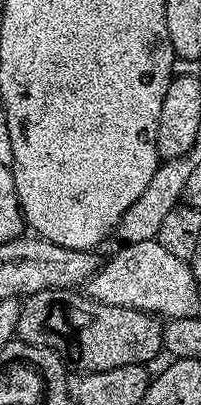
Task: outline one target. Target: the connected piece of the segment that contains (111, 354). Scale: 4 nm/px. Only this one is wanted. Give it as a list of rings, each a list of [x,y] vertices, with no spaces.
[[[42,290],[22,299],[17,338],[20,342],[28,342],[34,346],[48,346],[50,350],[55,350],[66,359],[72,367],[75,365],[76,371],[105,372],[113,368],[151,364],[158,354],[164,353],[163,327],[164,323],[156,315],[147,314],[144,310],[101,304],[75,290]]]

